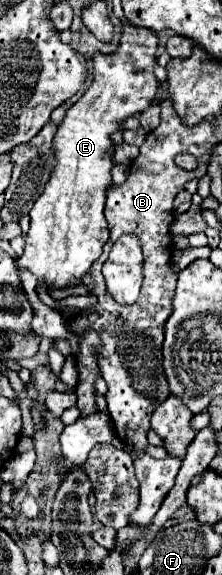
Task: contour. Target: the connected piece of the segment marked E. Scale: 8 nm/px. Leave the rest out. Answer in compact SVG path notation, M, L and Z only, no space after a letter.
M123 26L119 48L111 56L95 54L93 82L87 92L69 108L61 128L55 134L57 166L45 184L43 194L33 204L31 228L25 236L25 252L17 266L25 266L39 280L47 280L49 288L67 288L71 280L83 278L91 264L101 256L109 238L107 220L103 216L105 192L111 184L111 134L121 130L119 122L139 114L157 92L153 66L157 62L157 36L151 30Z

